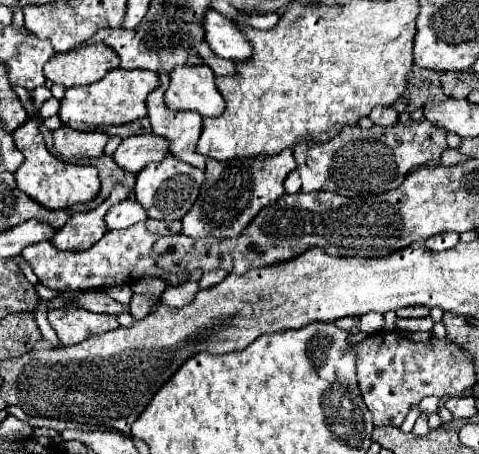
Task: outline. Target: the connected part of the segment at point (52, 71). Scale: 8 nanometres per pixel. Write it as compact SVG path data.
M98 43L68 53L56 53L44 65L44 75L48 81L62 87L76 87L96 83L116 67L120 67L116 51Z

